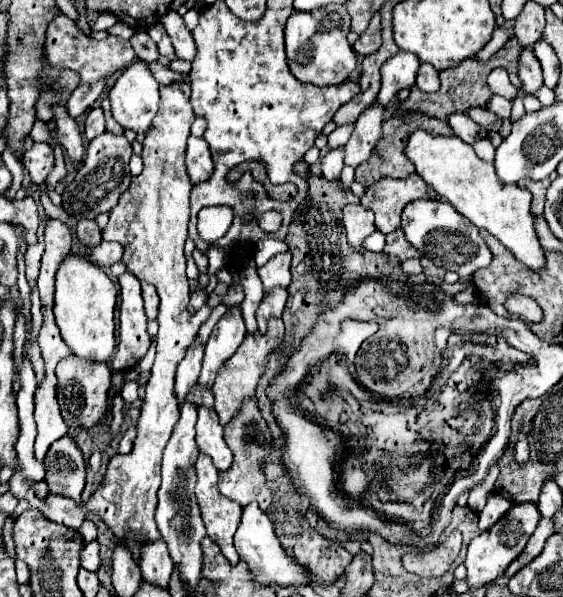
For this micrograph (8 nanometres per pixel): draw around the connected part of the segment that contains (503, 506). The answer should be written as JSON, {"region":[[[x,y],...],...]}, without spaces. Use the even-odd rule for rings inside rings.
{"region":[[[489,497],[487,499],[487,505],[483,507],[483,511],[479,511],[479,529],[485,531],[489,529],[495,521],[499,521],[505,511],[511,507],[511,503],[503,497]]]}

